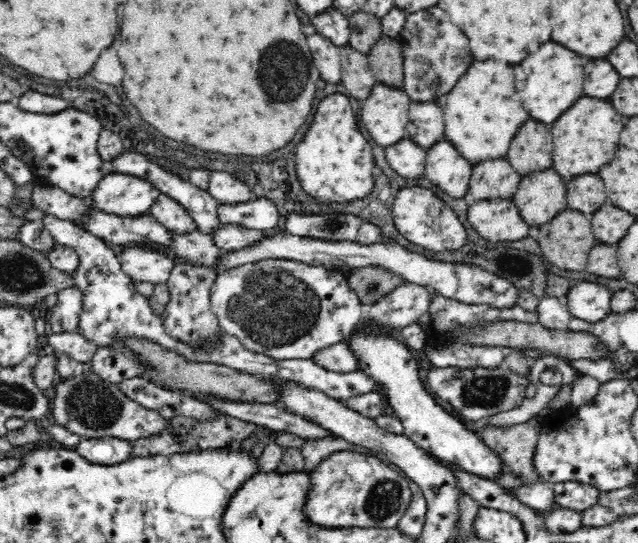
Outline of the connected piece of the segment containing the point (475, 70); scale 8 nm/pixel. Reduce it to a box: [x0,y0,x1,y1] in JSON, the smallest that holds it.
[438,59,528,161]

